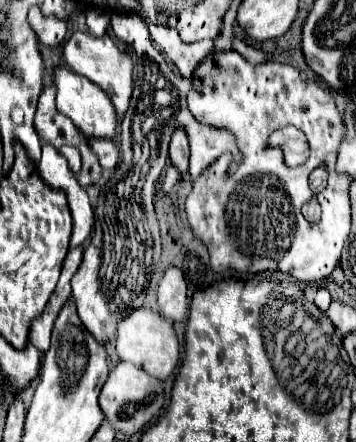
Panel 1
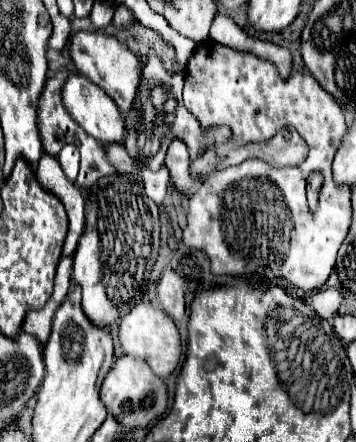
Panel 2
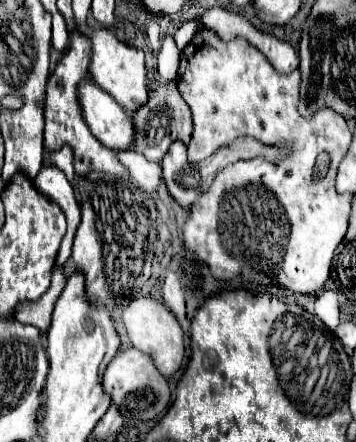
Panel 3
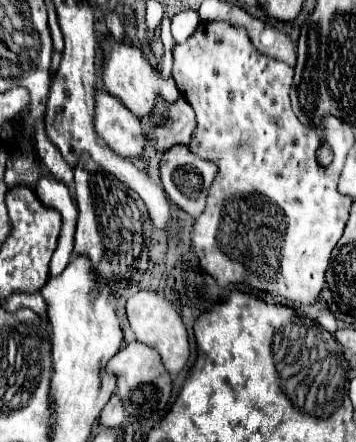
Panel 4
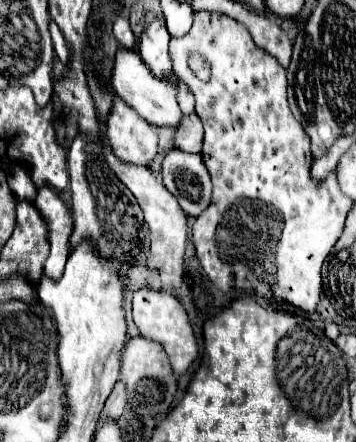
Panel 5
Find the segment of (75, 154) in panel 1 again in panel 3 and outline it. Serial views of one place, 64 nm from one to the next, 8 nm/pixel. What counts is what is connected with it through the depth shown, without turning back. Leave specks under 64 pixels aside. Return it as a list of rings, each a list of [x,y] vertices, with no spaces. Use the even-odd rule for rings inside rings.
[[[62,148],[62,150],[54,152],[54,154],[50,154],[48,160],[50,160],[50,164],[56,164],[68,176],[70,182],[76,180],[76,172],[74,172],[74,152],[72,152],[72,148]]]

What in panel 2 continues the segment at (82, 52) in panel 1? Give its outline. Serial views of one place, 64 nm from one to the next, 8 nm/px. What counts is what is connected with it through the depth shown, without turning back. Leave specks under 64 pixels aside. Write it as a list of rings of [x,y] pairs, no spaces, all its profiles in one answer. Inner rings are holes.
[[[76,32],[68,42],[68,56],[76,70],[100,86],[122,112],[130,110],[140,82],[140,64],[132,50],[120,44],[114,36],[106,36],[102,32]]]

